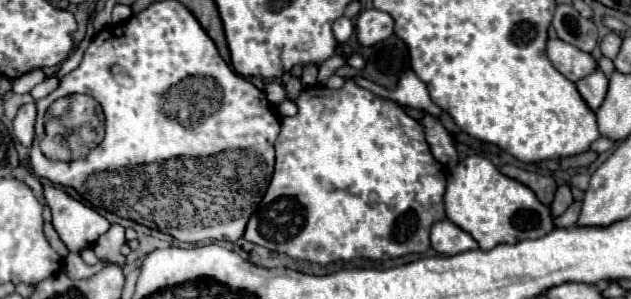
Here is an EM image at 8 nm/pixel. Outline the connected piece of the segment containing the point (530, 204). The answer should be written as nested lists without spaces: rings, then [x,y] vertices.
[[[484,155],[468,156],[451,170],[447,178],[445,212],[453,224],[477,240],[481,250],[491,250],[497,244],[515,244],[527,238],[541,238],[553,230],[551,212],[535,198],[533,190],[503,176]]]

